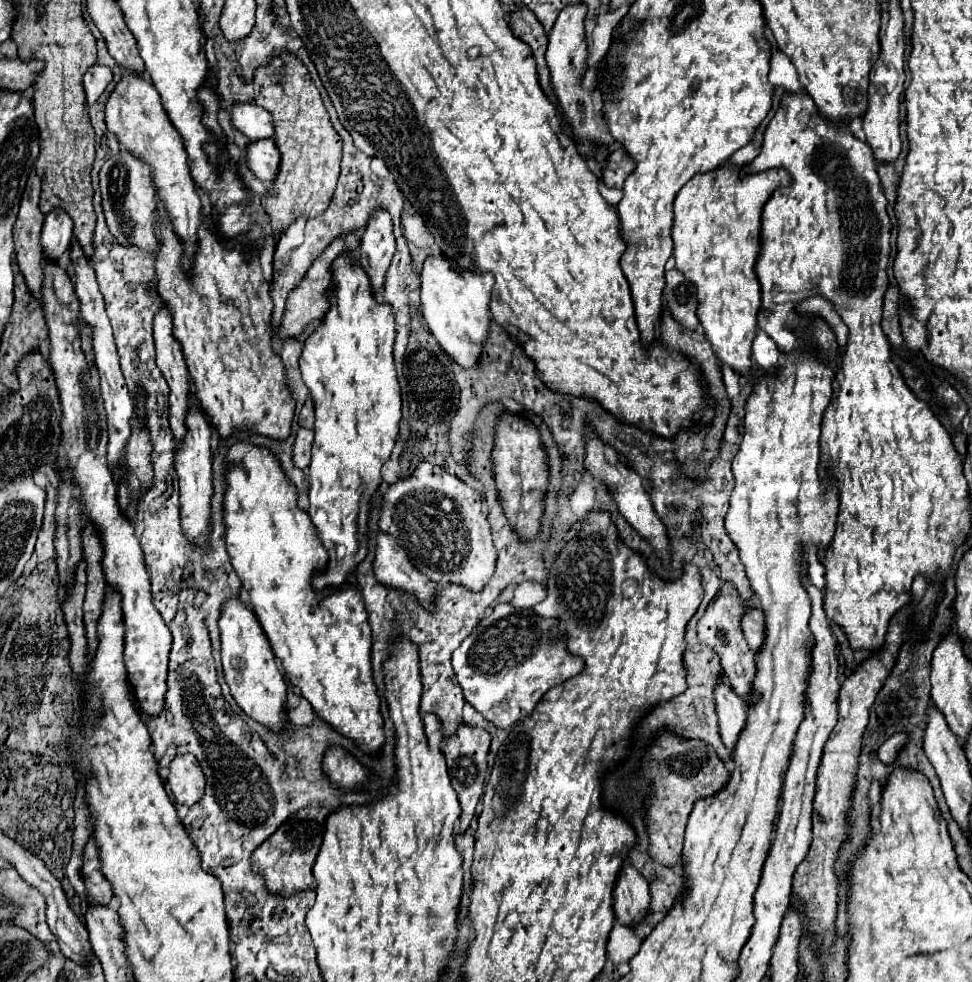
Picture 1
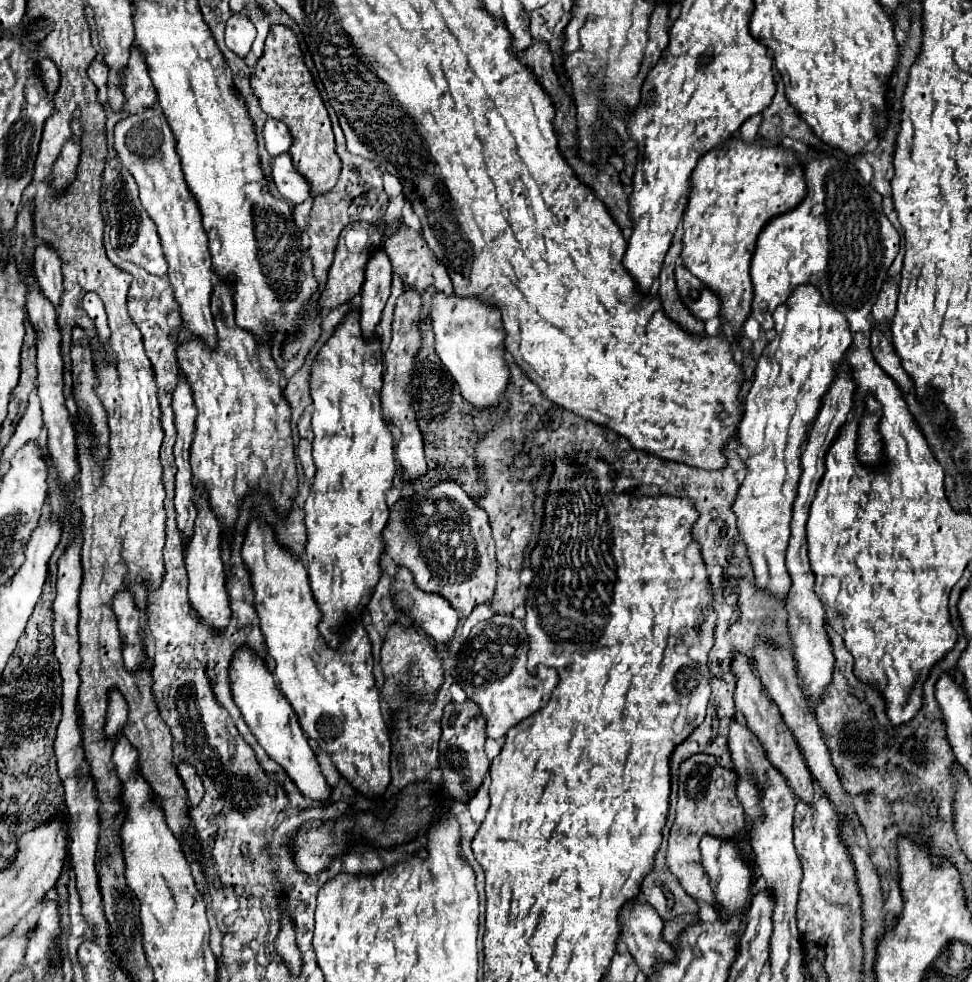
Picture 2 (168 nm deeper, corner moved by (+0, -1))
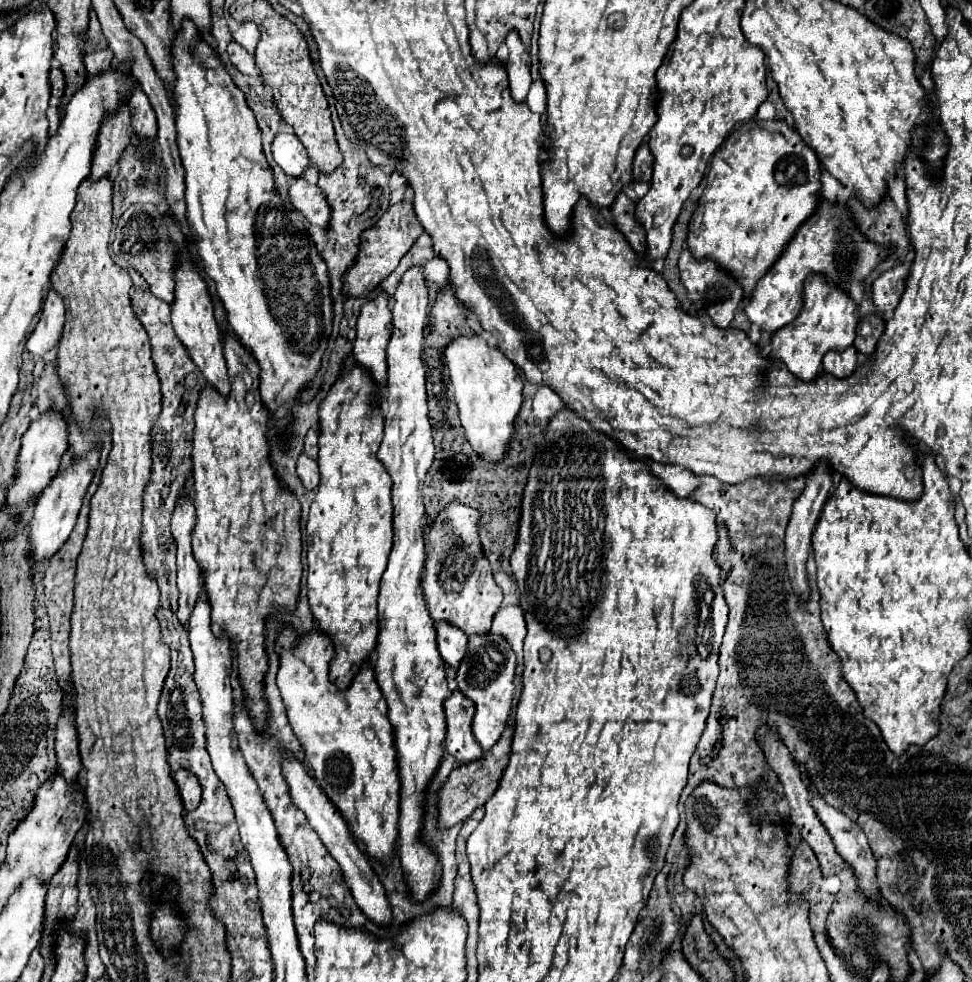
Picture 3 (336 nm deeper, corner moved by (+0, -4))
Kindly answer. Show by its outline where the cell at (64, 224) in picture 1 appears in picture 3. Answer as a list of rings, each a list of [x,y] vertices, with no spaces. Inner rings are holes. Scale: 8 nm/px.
[[[50,291],[44,301],[42,317],[26,343],[26,351],[34,357],[44,357],[58,345],[62,327],[64,327],[64,303],[62,297]]]

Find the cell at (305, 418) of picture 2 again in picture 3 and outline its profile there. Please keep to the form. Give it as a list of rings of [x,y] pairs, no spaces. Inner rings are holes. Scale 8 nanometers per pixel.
[[[308,431],[306,439],[304,439],[304,453],[312,459],[318,457],[318,433],[316,431]]]

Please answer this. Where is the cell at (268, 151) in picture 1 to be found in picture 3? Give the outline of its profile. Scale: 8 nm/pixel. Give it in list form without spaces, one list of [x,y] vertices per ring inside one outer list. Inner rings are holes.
[[[304,177],[296,179],[290,187],[290,199],[292,205],[312,223],[322,229],[328,229],[330,225],[330,205],[326,197],[322,195],[322,189],[318,185],[310,185]]]

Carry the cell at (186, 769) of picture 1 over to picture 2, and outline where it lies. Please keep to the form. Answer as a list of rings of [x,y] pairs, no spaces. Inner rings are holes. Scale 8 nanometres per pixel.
[[[180,762],[176,768],[178,768],[178,776],[180,776],[182,782],[184,782],[186,794],[188,794],[188,806],[198,806],[198,802],[200,802],[202,796],[204,796],[202,778],[198,776],[198,772],[194,770],[192,764]]]

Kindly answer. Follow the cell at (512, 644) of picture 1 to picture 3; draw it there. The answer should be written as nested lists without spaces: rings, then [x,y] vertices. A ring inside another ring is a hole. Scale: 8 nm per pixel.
[[[488,633],[484,637],[470,637],[468,655],[464,657],[458,669],[456,681],[458,681],[458,689],[476,705],[472,733],[484,751],[492,749],[492,745],[500,739],[506,727],[512,709],[510,701],[514,697],[514,669],[516,669],[516,655],[506,639],[494,633]]]

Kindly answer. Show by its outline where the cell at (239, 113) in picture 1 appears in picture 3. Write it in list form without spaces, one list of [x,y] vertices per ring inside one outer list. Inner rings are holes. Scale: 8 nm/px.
[[[278,133],[272,145],[272,155],[274,155],[274,161],[282,167],[282,171],[294,179],[302,177],[304,171],[310,167],[308,153],[296,135]]]

